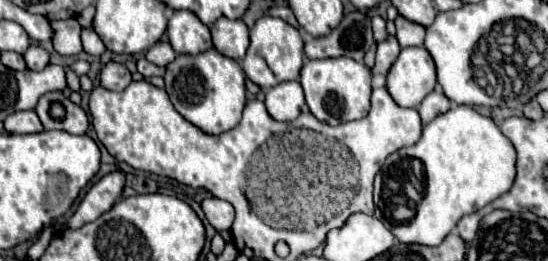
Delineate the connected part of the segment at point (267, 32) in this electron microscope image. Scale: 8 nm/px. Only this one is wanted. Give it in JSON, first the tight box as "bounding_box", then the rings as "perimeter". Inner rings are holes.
{"bounding_box":[242,16,304,90],"perimeter":[[[262,16],[260,20],[256,20],[254,28],[250,30],[248,52],[242,60],[242,68],[254,84],[268,90],[280,82],[298,80],[302,64],[304,64],[304,42],[294,26],[290,26],[282,18],[272,16]]]}

